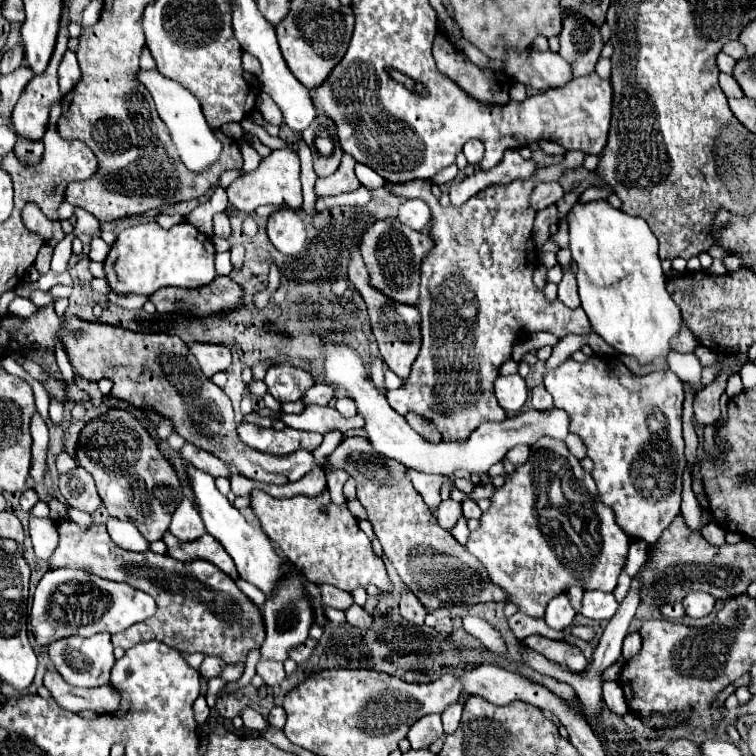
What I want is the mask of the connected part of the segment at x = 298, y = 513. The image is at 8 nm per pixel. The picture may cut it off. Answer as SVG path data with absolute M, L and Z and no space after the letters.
M253 490L251 492L251 508L265 534L277 544L277 548L285 554L285 558L301 568L303 576L313 584L331 584L345 592L353 592L355 588L367 588L367 584L375 584L383 594L391 594L393 586L387 576L383 558L379 558L371 550L371 540L365 532L359 530L357 518L349 512L349 508L333 506L329 502L329 490L321 492L321 496L293 496L293 498L273 498L267 492Z

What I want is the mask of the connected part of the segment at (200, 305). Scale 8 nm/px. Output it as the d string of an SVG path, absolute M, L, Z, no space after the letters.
M217 276L211 284L195 290L175 288L175 286L160 288L149 296L149 300L155 304L159 312L189 310L189 316L203 318L235 310L243 300L243 288L233 280L229 280L227 276Z

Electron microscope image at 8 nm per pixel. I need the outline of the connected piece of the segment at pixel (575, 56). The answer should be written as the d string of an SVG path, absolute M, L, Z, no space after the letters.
M565 14L559 42L559 54L571 64L573 76L587 76L595 70L603 48L603 38L599 28L595 24L589 24L585 16Z

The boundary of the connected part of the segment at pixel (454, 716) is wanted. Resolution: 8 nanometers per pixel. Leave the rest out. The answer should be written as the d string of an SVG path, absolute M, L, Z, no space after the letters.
M453 704L453 706L449 706L449 708L441 714L445 734L453 734L453 732L457 730L459 720L461 720L461 712L463 712L463 706L461 706L461 704Z

